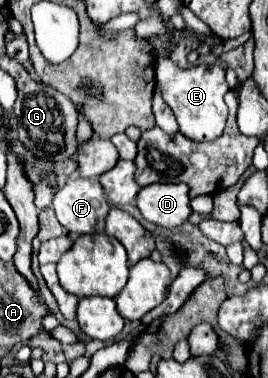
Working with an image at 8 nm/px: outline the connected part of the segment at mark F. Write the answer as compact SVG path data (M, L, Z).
M70 178L54 196L54 212L60 224L74 236L104 232L110 204L98 180Z

